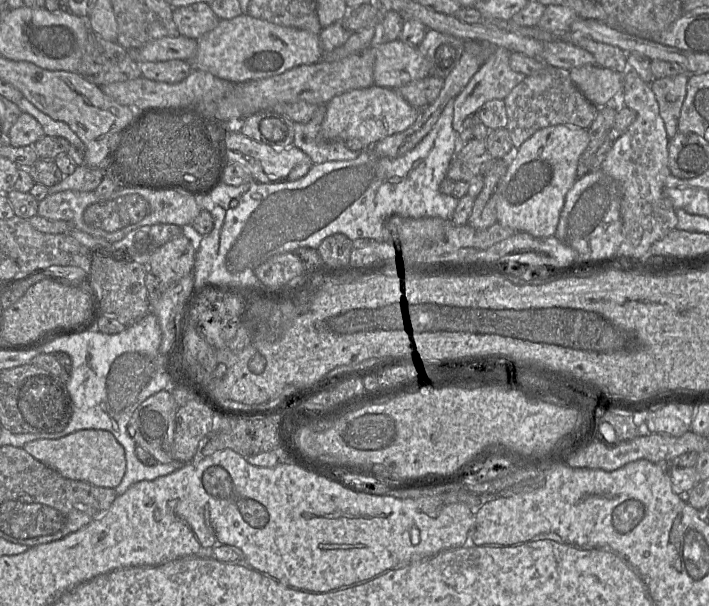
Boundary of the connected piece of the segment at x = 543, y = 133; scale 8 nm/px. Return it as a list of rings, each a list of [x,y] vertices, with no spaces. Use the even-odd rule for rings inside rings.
[[[573,125],[542,128],[528,138],[496,188],[497,223],[535,237],[555,235],[565,197],[577,180],[577,166],[589,144],[587,129]]]

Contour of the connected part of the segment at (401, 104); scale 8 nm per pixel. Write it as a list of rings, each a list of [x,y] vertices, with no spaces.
[[[376,85],[337,95],[325,107],[321,137],[328,142],[344,143],[358,139],[364,144],[364,149],[408,129],[420,115],[420,110],[411,106],[395,89]]]

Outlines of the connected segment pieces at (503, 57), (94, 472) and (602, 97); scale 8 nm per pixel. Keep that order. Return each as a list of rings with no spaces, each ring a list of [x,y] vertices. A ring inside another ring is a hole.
[[[495,47],[466,87],[452,99],[454,103],[453,129],[459,133],[467,117],[490,100],[504,100],[512,89],[527,76],[513,71],[509,65],[511,51]]]
[[[79,430],[59,439],[28,442],[23,449],[65,478],[85,481],[100,487],[115,489],[126,472],[125,450],[113,434],[106,430]]]
[[[586,65],[569,73],[575,86],[597,108],[606,106],[623,90],[623,76],[608,68]]]

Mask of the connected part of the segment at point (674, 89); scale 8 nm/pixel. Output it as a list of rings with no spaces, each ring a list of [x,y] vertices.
[[[682,73],[674,77],[655,79],[650,84],[657,99],[669,140],[678,133],[678,121],[687,93],[689,75]]]

